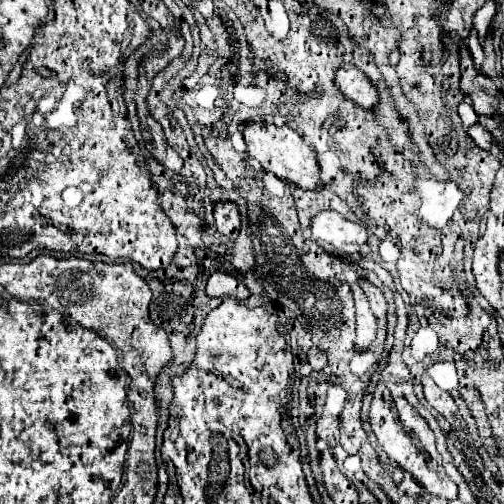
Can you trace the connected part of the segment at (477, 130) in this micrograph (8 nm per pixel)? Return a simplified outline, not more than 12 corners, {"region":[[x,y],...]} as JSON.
{"region":[[481,124],[467,132],[479,148],[489,150],[493,136]]}

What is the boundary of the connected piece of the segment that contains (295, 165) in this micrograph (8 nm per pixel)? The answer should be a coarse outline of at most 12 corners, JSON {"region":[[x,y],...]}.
{"region":[[247,122],[247,154],[267,172],[321,188],[313,148],[287,124]]}

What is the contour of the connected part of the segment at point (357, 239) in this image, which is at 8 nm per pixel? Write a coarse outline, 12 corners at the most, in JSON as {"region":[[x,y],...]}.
{"region":[[337,212],[313,216],[309,234],[353,254],[367,230]]}

